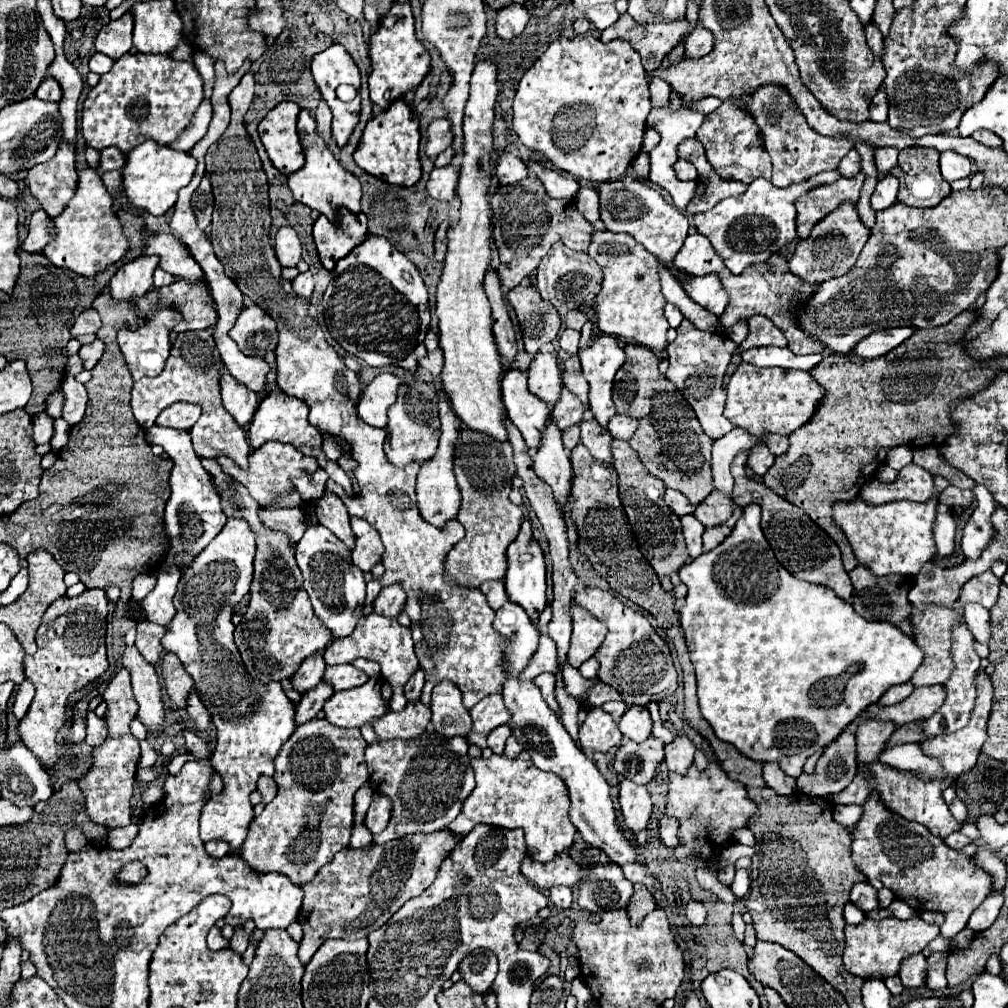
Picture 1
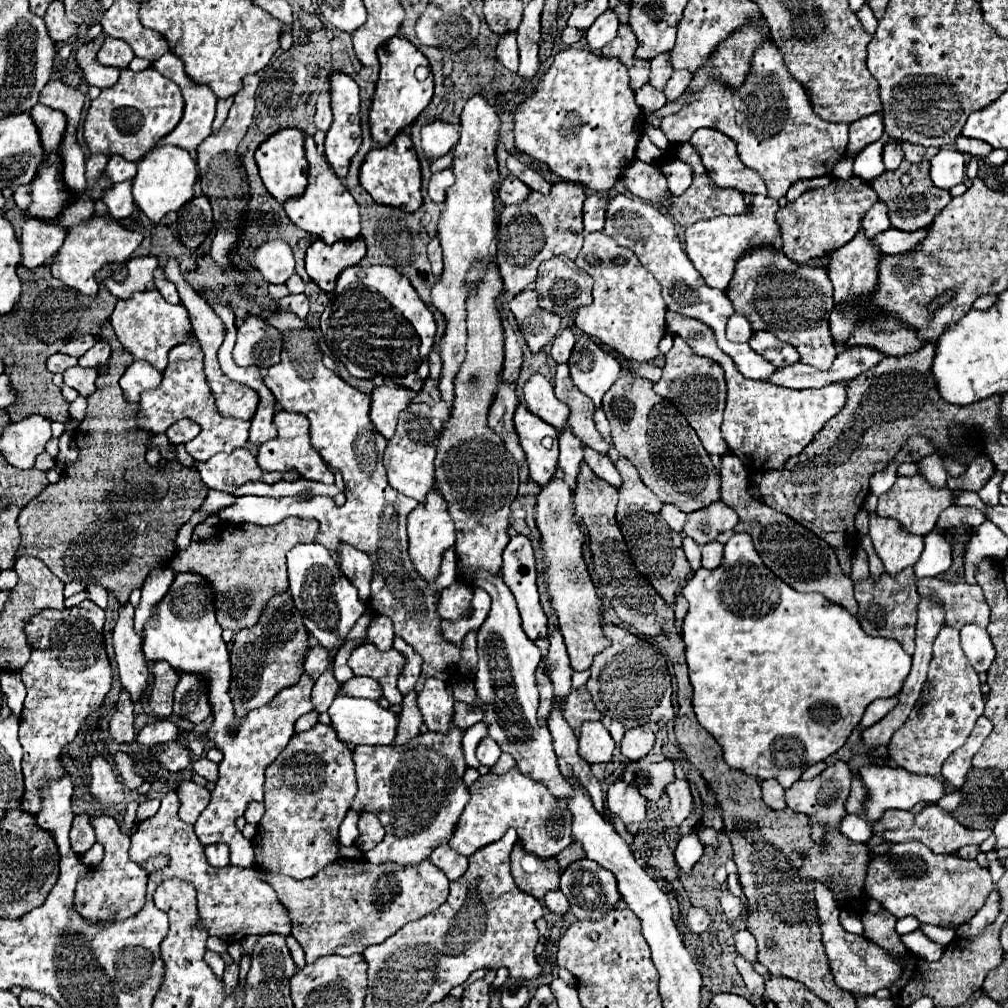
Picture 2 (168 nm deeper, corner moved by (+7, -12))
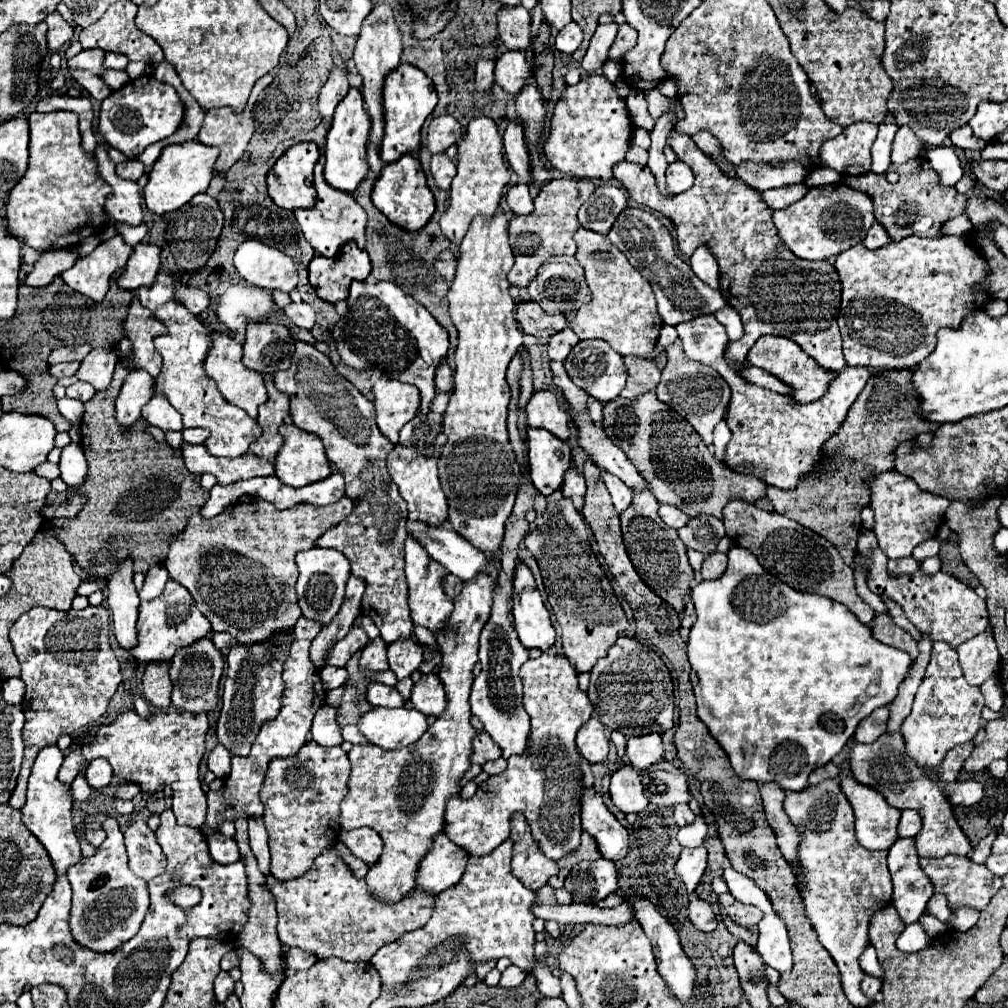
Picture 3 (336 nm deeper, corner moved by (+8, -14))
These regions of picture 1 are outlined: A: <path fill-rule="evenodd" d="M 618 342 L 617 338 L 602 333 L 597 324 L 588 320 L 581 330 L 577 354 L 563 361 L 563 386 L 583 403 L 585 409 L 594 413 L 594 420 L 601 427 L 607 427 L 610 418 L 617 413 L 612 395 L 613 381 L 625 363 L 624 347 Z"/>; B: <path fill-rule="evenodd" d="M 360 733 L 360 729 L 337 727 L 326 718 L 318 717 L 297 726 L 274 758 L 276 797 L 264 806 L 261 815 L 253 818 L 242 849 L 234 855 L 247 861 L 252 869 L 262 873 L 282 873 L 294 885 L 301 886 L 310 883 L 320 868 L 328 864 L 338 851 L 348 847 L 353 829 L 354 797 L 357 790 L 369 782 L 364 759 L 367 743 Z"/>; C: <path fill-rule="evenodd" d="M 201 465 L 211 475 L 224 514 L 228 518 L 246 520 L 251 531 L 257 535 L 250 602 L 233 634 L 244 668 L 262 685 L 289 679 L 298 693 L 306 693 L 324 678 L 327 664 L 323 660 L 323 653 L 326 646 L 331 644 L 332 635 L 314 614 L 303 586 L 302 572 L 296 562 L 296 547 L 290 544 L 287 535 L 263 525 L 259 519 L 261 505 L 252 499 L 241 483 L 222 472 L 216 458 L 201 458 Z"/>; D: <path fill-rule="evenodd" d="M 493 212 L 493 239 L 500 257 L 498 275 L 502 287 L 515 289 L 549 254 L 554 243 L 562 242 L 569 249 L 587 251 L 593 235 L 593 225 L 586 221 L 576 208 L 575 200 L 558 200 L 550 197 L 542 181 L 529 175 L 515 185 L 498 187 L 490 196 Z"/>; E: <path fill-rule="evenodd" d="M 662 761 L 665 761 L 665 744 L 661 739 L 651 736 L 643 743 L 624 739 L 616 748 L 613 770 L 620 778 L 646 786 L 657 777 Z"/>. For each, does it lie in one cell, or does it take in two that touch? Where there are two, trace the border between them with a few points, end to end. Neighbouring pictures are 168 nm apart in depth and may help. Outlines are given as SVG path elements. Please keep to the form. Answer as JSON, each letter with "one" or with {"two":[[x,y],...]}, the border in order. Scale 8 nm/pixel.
{"A":{"two":[[577,354],[580,370],[588,384],[589,407]]},"B":"one","C":{"two":[[323,650],[319,649],[312,652],[299,665],[291,679]]},"D":"one","E":"one"}

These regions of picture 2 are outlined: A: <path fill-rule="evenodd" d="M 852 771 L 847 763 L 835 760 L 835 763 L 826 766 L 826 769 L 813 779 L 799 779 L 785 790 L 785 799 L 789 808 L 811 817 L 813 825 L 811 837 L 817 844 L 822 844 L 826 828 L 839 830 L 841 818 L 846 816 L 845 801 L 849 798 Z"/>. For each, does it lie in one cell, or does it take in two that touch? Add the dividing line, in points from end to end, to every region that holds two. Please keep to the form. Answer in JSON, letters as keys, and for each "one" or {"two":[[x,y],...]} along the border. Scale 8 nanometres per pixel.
{"A":"one"}

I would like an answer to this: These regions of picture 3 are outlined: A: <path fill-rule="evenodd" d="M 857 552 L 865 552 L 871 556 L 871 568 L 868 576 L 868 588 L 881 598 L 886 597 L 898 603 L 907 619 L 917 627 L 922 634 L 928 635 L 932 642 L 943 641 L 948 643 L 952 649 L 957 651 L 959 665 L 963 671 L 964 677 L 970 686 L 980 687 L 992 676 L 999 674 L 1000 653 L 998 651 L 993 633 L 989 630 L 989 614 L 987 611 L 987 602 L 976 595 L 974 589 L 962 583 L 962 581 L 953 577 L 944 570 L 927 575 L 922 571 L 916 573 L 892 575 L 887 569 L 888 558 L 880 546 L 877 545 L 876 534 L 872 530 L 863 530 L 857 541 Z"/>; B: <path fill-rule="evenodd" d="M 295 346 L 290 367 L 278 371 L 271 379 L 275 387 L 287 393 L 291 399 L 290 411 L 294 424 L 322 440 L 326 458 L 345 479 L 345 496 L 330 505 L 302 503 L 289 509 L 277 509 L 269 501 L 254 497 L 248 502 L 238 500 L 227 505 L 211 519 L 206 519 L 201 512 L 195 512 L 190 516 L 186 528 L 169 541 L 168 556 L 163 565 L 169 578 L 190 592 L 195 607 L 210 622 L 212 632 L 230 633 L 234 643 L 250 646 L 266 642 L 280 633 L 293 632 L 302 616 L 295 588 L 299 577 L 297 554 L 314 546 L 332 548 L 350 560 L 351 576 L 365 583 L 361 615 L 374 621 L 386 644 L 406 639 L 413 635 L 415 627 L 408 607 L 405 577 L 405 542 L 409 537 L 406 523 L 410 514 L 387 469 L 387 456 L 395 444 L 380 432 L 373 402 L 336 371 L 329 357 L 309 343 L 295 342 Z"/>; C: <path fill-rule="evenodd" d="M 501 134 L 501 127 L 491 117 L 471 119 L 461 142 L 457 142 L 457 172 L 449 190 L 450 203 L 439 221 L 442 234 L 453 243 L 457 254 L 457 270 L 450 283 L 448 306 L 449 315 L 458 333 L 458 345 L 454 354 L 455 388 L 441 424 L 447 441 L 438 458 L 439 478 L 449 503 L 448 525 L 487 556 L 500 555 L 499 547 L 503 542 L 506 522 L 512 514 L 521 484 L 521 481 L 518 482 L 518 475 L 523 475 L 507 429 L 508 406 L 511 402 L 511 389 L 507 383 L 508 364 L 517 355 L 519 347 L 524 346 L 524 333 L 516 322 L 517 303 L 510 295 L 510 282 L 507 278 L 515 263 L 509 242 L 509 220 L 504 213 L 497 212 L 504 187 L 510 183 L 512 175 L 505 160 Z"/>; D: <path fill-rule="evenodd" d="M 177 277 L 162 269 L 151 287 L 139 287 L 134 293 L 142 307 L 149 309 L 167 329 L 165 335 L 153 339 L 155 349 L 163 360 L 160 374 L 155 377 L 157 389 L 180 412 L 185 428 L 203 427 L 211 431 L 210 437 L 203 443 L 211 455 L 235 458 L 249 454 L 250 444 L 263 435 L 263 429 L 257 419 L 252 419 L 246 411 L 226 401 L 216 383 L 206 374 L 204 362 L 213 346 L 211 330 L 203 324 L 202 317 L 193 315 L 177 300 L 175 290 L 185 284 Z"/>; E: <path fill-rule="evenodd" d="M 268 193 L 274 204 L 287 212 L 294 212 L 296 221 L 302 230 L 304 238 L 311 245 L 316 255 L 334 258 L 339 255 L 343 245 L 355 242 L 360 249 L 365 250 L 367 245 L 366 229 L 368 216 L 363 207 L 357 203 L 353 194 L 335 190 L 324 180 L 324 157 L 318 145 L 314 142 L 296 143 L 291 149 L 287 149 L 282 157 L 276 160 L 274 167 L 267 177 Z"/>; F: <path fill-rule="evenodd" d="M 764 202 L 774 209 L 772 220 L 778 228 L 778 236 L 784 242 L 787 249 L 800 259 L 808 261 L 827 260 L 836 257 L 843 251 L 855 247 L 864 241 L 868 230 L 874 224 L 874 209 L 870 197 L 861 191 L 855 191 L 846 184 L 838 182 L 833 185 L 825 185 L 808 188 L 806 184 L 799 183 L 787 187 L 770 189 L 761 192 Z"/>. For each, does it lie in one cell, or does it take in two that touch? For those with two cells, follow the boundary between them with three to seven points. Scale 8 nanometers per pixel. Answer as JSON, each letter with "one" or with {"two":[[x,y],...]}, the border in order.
{"A":{"two":[[988,630],[968,638],[955,650]]},"B":{"two":[[344,496],[352,503],[351,511],[335,526],[322,534],[316,540],[316,545]]},"C":{"two":[[496,212],[489,216],[478,214],[470,222],[458,244],[458,254]]},"D":"one","E":{"two":[[321,156],[312,171],[316,192],[314,205],[294,212]]},"F":{"two":[[809,188],[796,202],[775,210]]}}

